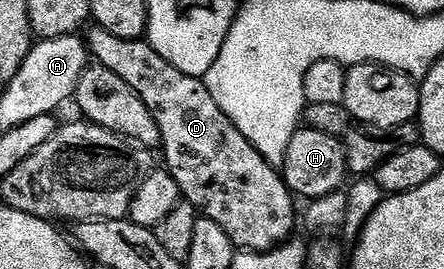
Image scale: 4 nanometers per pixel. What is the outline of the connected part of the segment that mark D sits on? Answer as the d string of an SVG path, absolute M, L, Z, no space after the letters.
M92 26L90 30L86 32L85 42L90 58L94 60L98 66L109 69L113 73L117 73L117 77L121 77L121 81L125 81L125 85L129 85L129 89L133 89L133 93L137 93L137 97L141 97L141 101L145 101L145 109L149 109L149 113L153 113L153 121L157 121L157 129L161 129L161 152L163 151L163 159L167 162L164 163L165 170L173 177L173 181L177 181L180 196L182 196L186 202L192 203L202 218L213 221L216 225L221 225L221 229L228 235L229 241L233 241L233 245L239 251L258 251L260 253L266 253L294 236L291 234L295 231L295 221L297 225L297 215L295 219L296 196L292 195L290 189L285 185L283 176L277 168L269 161L265 161L265 157L261 157L261 153L257 153L257 149L241 133L241 129L237 129L237 125L233 125L233 121L229 121L229 117L225 117L221 105L217 105L217 101L213 101L213 93L209 93L206 82L204 82L200 76L181 73L181 69L169 65L169 61L165 61L165 57L161 57L151 48L150 43L143 39L125 41L121 37L113 37L113 33L103 31L100 27Z

